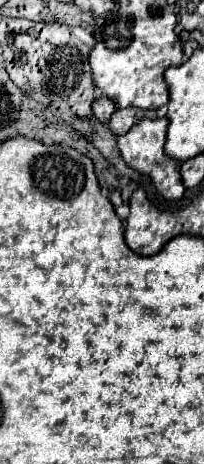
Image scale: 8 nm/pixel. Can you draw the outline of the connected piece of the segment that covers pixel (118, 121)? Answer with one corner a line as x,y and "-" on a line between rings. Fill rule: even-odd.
123,108
115,110
115,114
109,120
109,128
115,136
127,134
133,124
137,124
141,118
157,118
155,110
141,110
141,108

